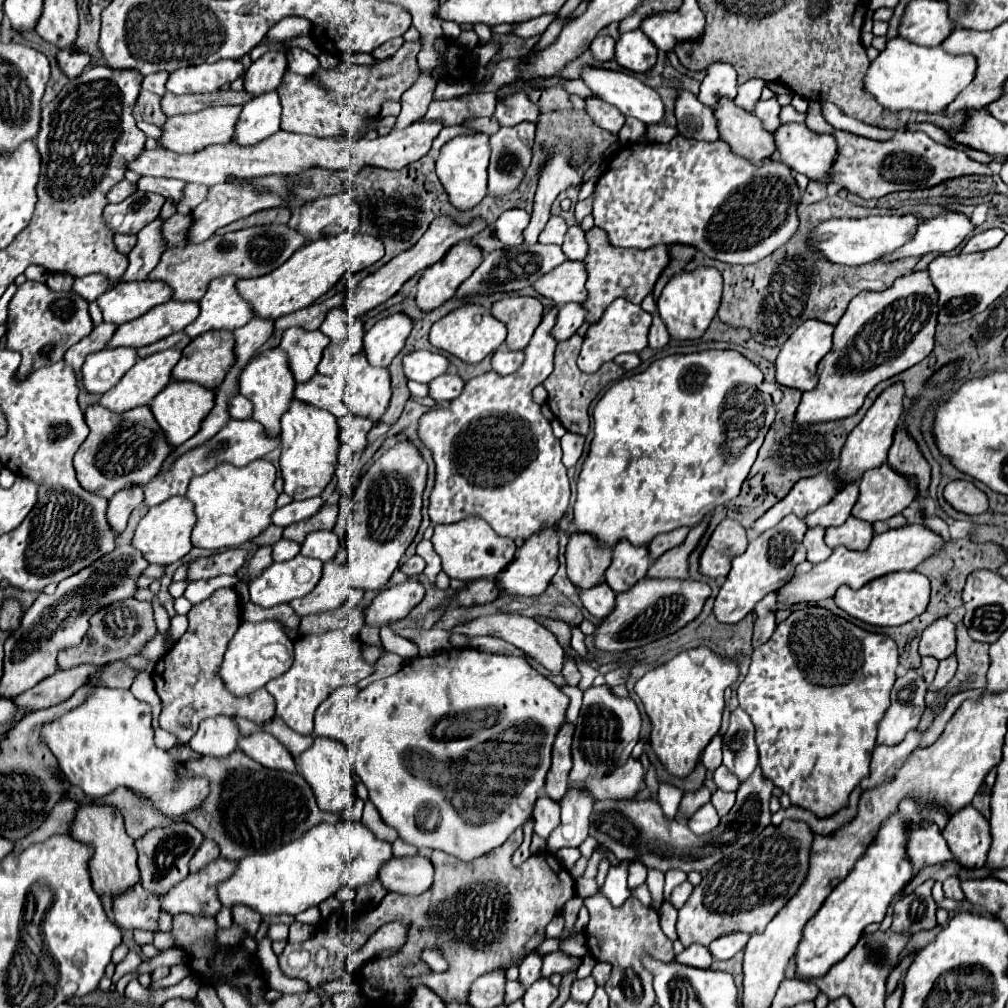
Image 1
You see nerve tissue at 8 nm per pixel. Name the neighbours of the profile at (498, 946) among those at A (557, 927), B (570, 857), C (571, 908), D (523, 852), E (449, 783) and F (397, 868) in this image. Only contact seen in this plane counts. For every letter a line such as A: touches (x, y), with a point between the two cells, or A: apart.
A: touches (550, 921)
B: touches (561, 863)
C: touches (565, 904)
D: touches (516, 849)
E: touches (479, 856)
F: touches (423, 892)

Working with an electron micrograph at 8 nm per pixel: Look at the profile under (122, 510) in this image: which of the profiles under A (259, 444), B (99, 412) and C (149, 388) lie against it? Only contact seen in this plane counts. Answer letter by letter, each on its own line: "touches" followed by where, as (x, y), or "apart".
A: touches (143, 494)
B: touches (123, 488)
C: apart

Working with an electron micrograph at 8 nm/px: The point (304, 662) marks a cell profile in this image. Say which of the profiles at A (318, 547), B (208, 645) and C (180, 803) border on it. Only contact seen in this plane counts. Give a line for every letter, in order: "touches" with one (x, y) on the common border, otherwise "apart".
A: apart
B: touches (272, 699)
C: apart

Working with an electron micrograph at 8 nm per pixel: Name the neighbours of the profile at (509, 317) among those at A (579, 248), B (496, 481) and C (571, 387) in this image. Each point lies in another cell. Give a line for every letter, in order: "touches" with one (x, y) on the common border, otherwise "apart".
A: apart
B: touches (535, 330)
C: apart

